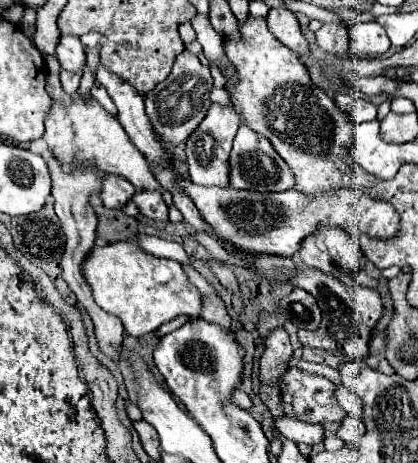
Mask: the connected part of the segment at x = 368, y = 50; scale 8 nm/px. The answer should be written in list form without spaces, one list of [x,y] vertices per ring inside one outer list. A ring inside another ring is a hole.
[[[374,21],[354,23],[350,27],[350,51],[356,57],[380,57],[390,49],[390,39]]]

